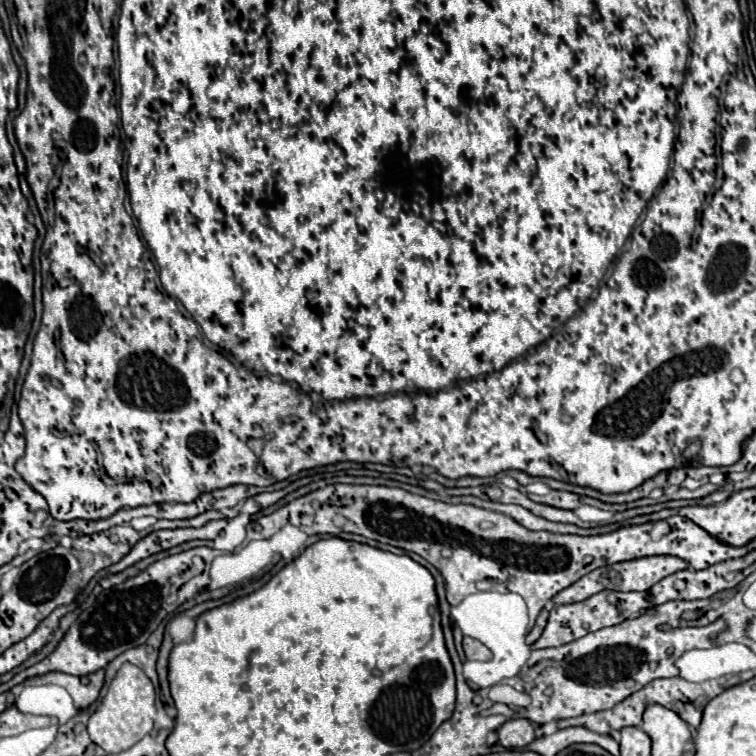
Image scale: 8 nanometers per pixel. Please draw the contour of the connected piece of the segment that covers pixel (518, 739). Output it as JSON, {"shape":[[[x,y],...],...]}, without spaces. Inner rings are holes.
{"shape":[[[510,719],[498,729],[498,743],[506,749],[524,749],[534,741],[534,727],[528,719]]]}

